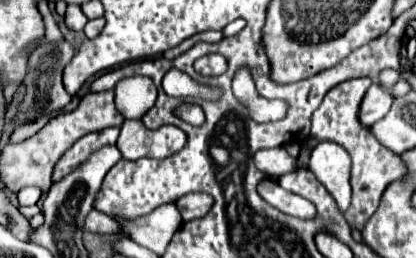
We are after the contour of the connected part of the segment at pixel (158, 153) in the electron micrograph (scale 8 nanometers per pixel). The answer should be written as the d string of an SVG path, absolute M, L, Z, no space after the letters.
M124 121L120 127L120 153L124 159L140 159L140 157L152 157L152 159L166 159L174 155L176 151L182 151L188 137L182 129L174 125L162 125L156 131L150 131L144 127L142 121Z

